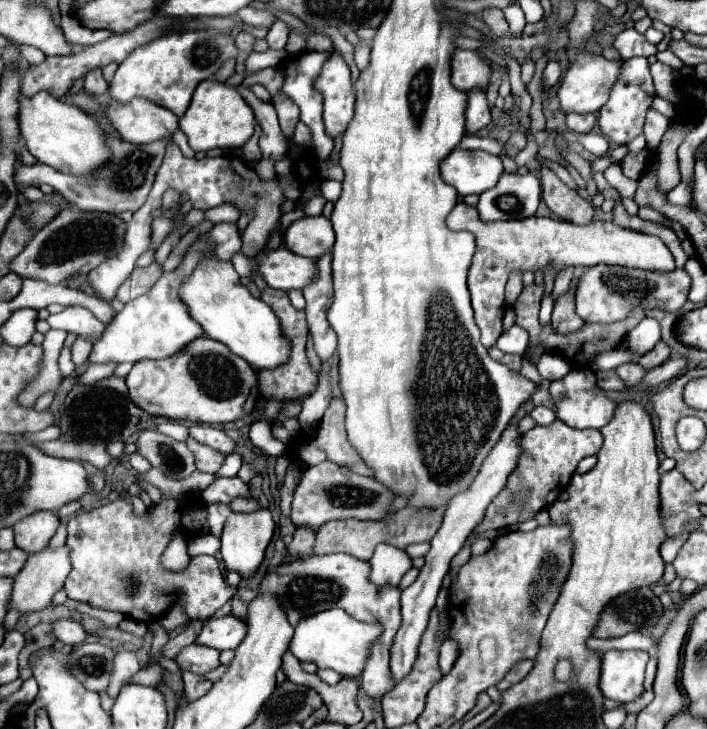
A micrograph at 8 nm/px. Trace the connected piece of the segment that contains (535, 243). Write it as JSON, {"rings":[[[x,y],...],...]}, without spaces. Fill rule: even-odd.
{"rings":[[[459,202],[451,214],[447,216],[447,226],[453,230],[469,230],[475,234],[477,250],[469,268],[469,294],[471,294],[471,306],[475,312],[475,324],[481,330],[481,344],[485,348],[495,346],[499,334],[503,332],[503,316],[499,316],[499,309],[503,308],[503,290],[507,284],[507,278],[511,272],[547,272],[551,270],[553,276],[557,276],[565,268],[587,268],[587,266],[597,266],[597,264],[613,264],[613,266],[627,266],[627,268],[643,268],[643,270],[661,270],[669,272],[675,270],[673,256],[665,242],[659,236],[653,234],[643,234],[637,230],[627,230],[623,226],[617,226],[615,222],[605,222],[605,220],[593,220],[587,226],[571,224],[565,220],[557,218],[523,218],[523,220],[503,220],[503,222],[483,222],[479,218],[479,212],[475,206],[467,206],[465,202]]]}

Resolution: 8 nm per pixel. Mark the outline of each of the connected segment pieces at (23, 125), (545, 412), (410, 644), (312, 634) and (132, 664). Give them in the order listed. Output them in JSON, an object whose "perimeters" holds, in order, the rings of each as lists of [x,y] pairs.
{"perimeters":[[[[37,92],[31,98],[19,98],[19,140],[43,164],[55,166],[65,174],[91,174],[109,158],[103,142],[103,130],[97,120],[77,106],[65,104],[49,92]]],[[[545,406],[533,408],[533,412],[529,416],[537,422],[537,426],[549,426],[555,420],[555,412],[549,410],[549,408],[545,408]]],[[[507,426],[507,430],[501,434],[501,440],[495,444],[495,448],[491,450],[491,454],[485,458],[477,478],[471,482],[471,486],[467,490],[463,490],[463,494],[455,494],[455,498],[451,498],[451,502],[447,504],[447,512],[443,518],[441,528],[437,530],[437,534],[431,540],[431,550],[425,556],[425,566],[421,568],[417,580],[403,590],[401,594],[401,628],[395,634],[395,642],[391,646],[391,678],[395,678],[395,682],[401,682],[409,672],[411,666],[415,664],[417,658],[417,648],[419,648],[419,638],[423,636],[423,630],[427,628],[427,618],[431,608],[435,606],[435,598],[437,592],[441,588],[441,582],[449,570],[449,562],[451,558],[463,548],[467,536],[471,534],[471,530],[481,522],[487,504],[501,492],[501,488],[505,486],[507,476],[513,472],[513,468],[517,466],[517,458],[521,454],[519,448],[519,432],[517,426]]],[[[331,608],[301,618],[295,628],[295,636],[291,640],[289,650],[299,662],[313,662],[319,668],[331,668],[337,670],[343,678],[349,678],[349,676],[359,676],[363,672],[369,646],[379,634],[381,634],[381,626],[359,622],[347,616],[341,608]]],[[[119,652],[115,656],[115,672],[111,676],[111,684],[107,688],[107,696],[115,698],[121,690],[121,684],[125,680],[129,680],[137,670],[141,668],[141,664],[137,664],[137,658],[133,652]]]]}

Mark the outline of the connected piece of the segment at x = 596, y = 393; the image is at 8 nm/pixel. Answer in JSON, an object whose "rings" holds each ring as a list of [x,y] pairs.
{"rings":[[[573,370],[565,378],[551,382],[551,396],[567,396],[555,402],[557,420],[571,428],[601,428],[613,418],[613,404],[605,400],[603,390],[595,386],[589,370]]]}

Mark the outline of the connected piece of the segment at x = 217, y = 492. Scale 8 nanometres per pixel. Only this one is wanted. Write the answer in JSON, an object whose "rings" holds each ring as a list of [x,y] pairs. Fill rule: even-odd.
{"rings":[[[217,478],[207,490],[203,490],[201,496],[207,504],[221,502],[227,506],[235,498],[253,498],[249,484],[245,484],[241,478]]]}

